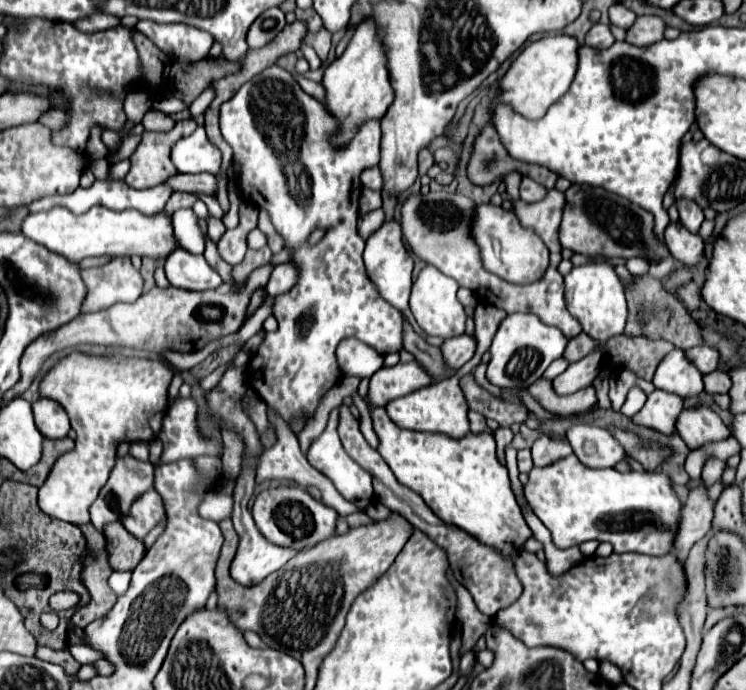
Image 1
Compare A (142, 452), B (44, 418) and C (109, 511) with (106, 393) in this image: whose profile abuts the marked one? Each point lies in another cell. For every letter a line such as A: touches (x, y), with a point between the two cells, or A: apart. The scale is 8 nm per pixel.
A: touches (140, 441)
B: touches (62, 408)
C: touches (100, 491)

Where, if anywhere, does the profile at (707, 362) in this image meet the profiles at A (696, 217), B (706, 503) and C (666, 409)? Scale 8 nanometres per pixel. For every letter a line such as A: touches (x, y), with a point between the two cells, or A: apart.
A: apart
B: apart
C: apart

